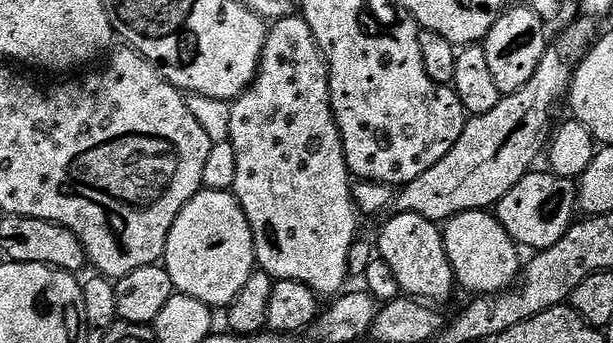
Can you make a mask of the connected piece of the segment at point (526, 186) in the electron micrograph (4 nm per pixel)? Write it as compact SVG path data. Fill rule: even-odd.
M548 170L537 171L528 172L518 184L511 190L507 190L505 197L495 206L497 221L501 223L503 230L507 230L507 234L512 238L514 244L522 249L540 250L555 246L555 242L559 242L559 238L563 238L567 234L567 230L573 227L575 223L573 215L578 215L579 212L577 207L578 185L574 181L560 180Z

